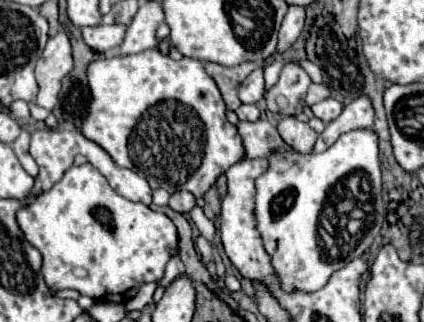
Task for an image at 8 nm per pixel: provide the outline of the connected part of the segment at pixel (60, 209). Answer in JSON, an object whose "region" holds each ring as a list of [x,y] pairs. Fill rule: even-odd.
{"region":[[[90,163],[70,167],[62,181],[50,191],[40,195],[34,203],[18,211],[18,223],[26,239],[42,253],[42,275],[52,291],[76,289],[92,299],[104,299],[112,303],[130,301],[144,283],[160,281],[164,267],[178,247],[178,231],[166,213],[152,211],[144,203],[134,203],[118,195],[106,181],[106,177]]]}

